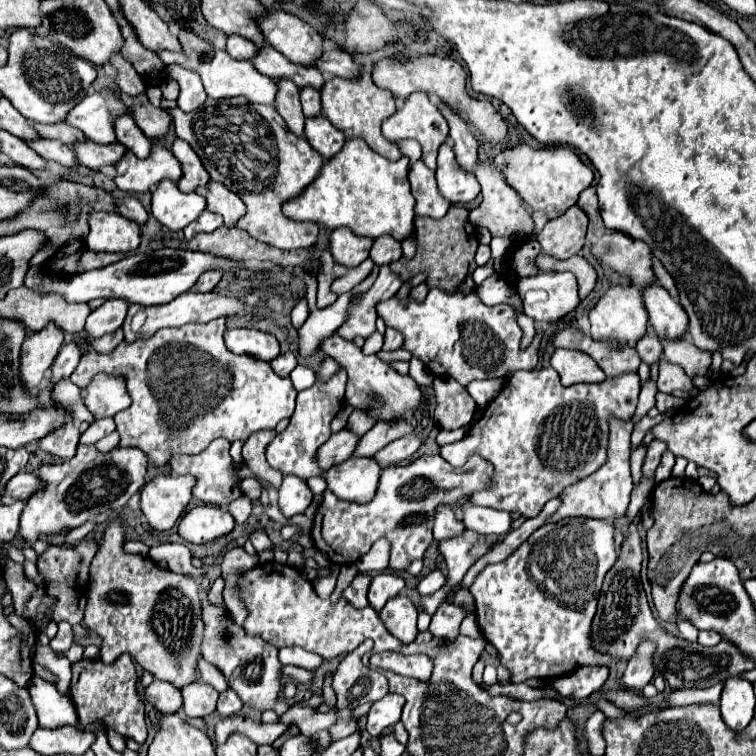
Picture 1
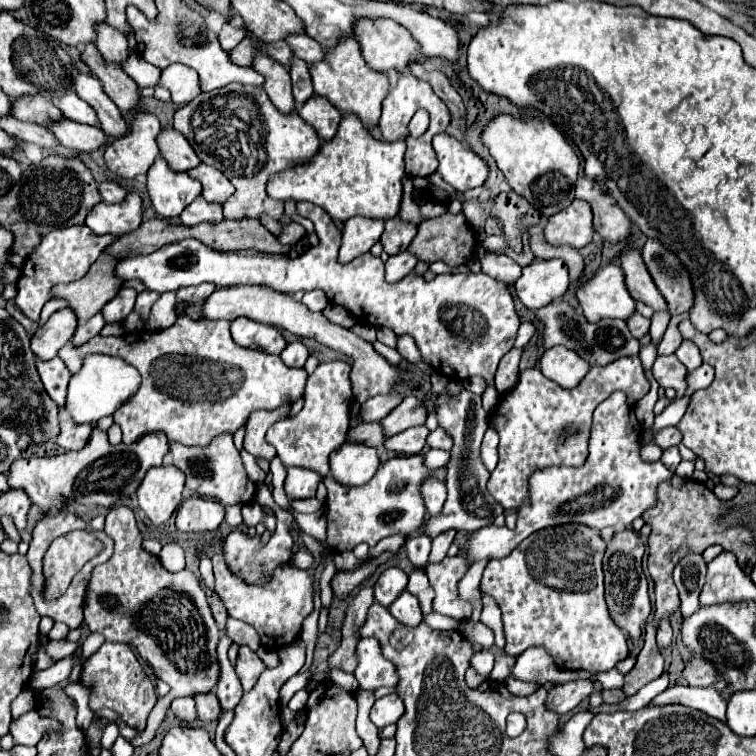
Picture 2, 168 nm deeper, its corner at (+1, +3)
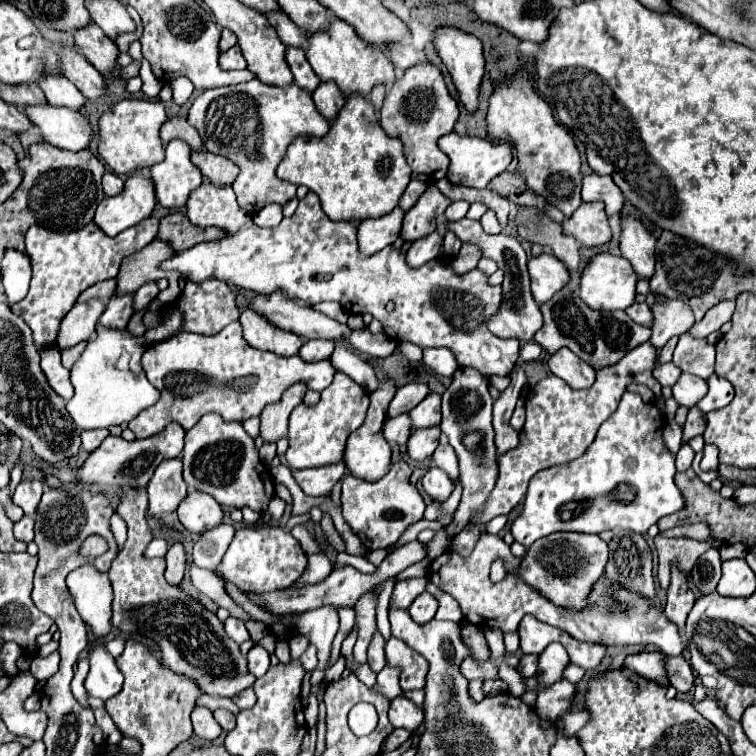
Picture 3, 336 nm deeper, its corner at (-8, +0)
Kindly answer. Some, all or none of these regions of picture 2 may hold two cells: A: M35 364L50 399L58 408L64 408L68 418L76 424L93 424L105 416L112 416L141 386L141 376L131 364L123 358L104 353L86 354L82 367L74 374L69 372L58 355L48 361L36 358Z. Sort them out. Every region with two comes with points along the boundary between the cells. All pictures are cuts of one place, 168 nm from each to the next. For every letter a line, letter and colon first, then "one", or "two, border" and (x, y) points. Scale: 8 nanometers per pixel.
A: two, border (71, 374), (66, 386), (64, 407)

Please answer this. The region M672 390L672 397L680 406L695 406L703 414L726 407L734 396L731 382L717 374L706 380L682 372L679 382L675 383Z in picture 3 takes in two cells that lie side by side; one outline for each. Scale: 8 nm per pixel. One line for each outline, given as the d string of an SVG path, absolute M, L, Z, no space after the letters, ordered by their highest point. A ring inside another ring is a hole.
M682 372L679 382L675 383L672 390L672 397L680 406L691 408L706 395L708 385L706 379Z
M714 374L706 380L706 383L708 385L706 395L695 404L703 414L726 407L733 400L734 388L727 379Z

